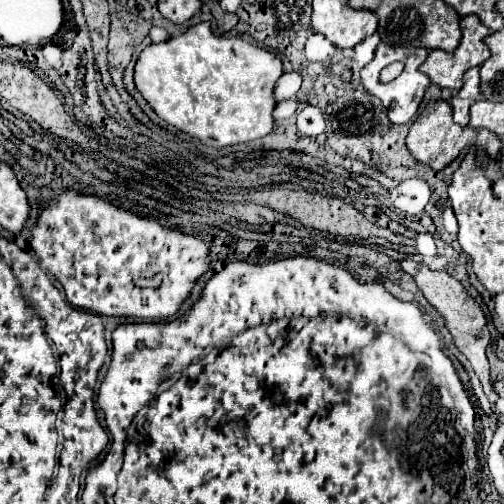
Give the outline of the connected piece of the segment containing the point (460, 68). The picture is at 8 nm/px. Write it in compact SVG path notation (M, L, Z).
M477 16L461 18L461 32L463 38L455 52L447 54L443 50L431 50L427 60L421 64L419 70L429 76L431 84L459 90L463 86L463 72L473 66L481 66L489 58L489 48L483 42L489 30Z

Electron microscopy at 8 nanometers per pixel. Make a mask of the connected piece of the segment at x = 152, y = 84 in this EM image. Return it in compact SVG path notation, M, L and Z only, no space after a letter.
M209 22L161 44L149 44L135 62L135 86L169 126L211 148L225 148L267 136L273 130L273 88L283 74L281 60L243 40L213 34Z

